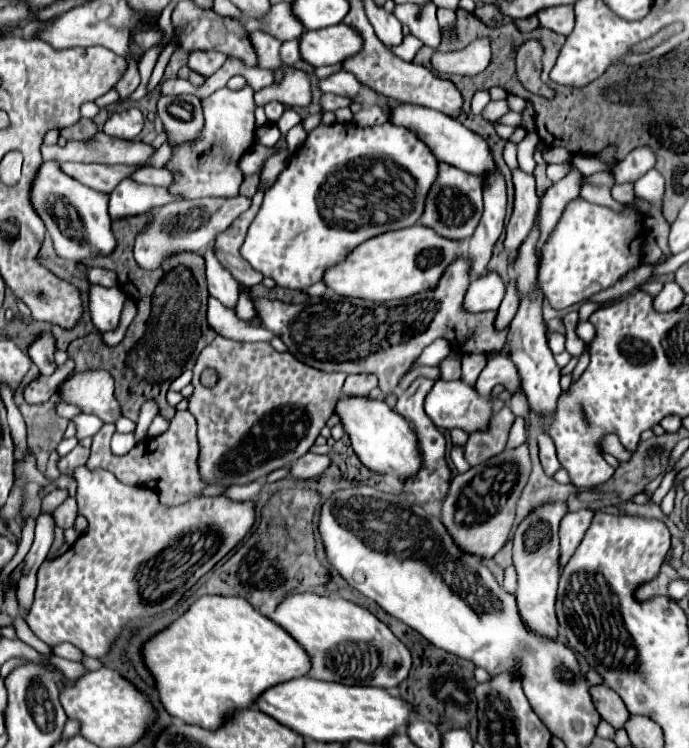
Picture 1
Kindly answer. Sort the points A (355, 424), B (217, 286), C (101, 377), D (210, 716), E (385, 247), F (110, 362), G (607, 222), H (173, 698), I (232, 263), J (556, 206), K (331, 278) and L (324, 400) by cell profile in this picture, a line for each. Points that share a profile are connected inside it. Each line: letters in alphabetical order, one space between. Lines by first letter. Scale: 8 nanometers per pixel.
A
B
C
D H
E K
F
G
I
J
L

